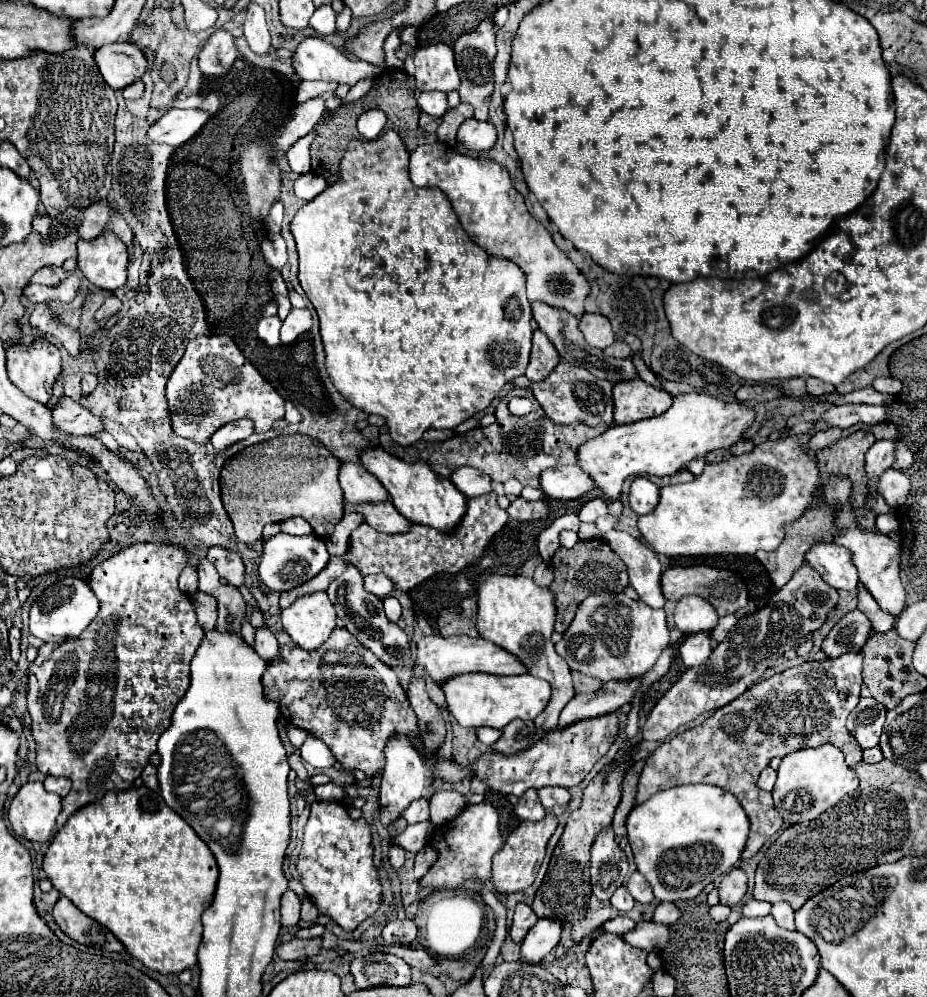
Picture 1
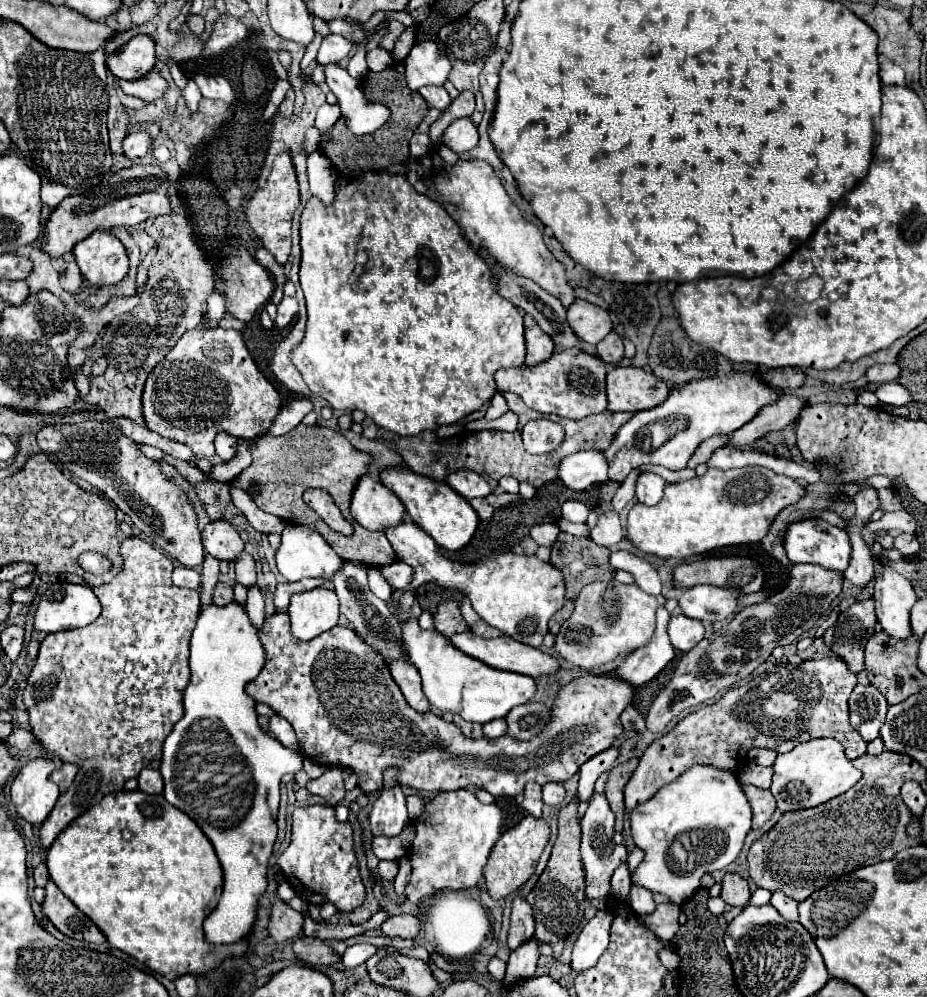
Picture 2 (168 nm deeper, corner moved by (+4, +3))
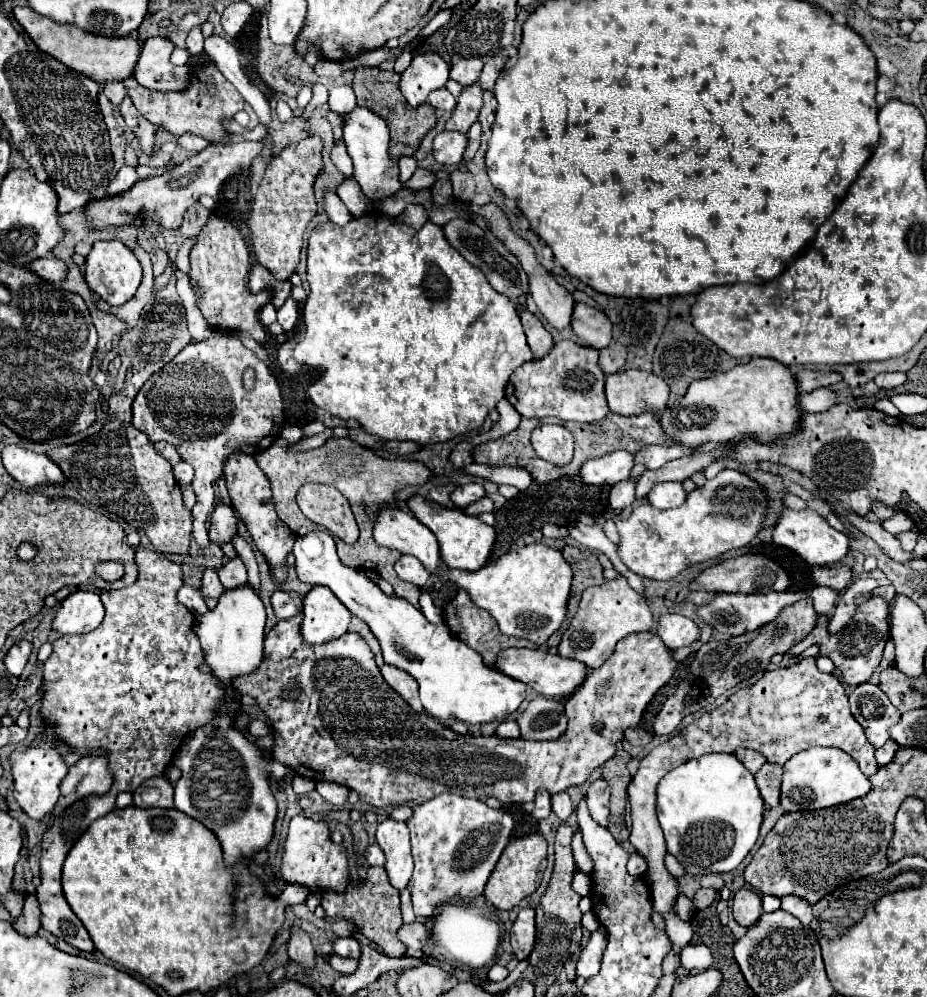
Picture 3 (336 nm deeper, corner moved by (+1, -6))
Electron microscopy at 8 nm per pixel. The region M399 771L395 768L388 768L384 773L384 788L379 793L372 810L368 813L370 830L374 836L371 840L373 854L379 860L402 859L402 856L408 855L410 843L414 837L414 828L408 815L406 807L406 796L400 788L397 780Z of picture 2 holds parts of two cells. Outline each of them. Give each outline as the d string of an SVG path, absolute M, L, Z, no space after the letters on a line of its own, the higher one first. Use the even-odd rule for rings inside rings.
M395 768L385 770L384 788L368 813L370 830L374 837L400 836L406 825L411 823L406 807L406 796L400 788L397 775L399 771Z
M411 823L406 825L400 836L386 838L386 836L375 836L371 840L371 848L373 854L379 860L394 860L402 859L402 856L408 855L410 843L414 837L414 828Z

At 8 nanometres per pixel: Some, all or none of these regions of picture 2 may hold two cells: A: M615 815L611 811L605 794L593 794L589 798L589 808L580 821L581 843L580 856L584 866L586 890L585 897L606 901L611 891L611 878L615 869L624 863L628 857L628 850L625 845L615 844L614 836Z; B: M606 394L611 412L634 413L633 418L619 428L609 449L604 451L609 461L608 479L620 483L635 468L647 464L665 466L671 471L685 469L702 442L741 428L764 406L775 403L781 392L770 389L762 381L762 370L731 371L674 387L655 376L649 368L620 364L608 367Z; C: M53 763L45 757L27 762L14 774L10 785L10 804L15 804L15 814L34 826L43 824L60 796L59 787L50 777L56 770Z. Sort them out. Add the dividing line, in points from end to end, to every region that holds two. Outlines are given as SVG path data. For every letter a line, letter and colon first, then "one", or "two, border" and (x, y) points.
A: one
B: two, border (671, 386), (666, 398), (655, 407), (642, 409), (634, 413)
C: one

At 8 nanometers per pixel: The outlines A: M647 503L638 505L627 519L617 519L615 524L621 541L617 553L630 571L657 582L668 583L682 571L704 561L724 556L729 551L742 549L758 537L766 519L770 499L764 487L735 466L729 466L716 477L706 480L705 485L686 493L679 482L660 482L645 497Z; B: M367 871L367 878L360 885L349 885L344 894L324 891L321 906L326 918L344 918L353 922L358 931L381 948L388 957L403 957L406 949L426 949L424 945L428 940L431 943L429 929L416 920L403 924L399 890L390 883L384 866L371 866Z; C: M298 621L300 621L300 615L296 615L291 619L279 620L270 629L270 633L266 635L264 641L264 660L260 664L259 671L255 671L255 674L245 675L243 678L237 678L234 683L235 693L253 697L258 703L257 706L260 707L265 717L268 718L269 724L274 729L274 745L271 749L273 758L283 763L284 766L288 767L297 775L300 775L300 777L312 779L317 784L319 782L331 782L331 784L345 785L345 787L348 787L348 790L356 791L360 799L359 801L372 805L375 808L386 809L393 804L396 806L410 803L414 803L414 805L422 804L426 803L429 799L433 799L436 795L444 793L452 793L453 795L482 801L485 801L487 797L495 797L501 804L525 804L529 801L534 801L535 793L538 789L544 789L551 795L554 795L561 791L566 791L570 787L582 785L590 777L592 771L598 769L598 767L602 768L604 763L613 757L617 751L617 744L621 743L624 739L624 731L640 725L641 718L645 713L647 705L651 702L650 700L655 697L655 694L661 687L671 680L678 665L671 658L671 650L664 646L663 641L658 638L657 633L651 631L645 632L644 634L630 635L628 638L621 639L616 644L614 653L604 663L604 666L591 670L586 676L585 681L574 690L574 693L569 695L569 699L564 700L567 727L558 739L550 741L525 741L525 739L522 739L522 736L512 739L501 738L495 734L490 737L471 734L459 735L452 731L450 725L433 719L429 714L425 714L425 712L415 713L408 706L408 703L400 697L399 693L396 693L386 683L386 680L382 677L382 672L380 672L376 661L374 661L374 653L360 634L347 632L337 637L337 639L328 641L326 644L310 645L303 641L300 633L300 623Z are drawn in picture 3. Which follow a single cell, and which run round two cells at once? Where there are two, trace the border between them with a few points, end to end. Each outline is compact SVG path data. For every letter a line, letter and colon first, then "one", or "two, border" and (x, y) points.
A: two, border (687, 493), (684, 500), (675, 507), (660, 509), (647, 502)
B: two, border (402, 923), (396, 931), (396, 937), (407, 948)
C: one

